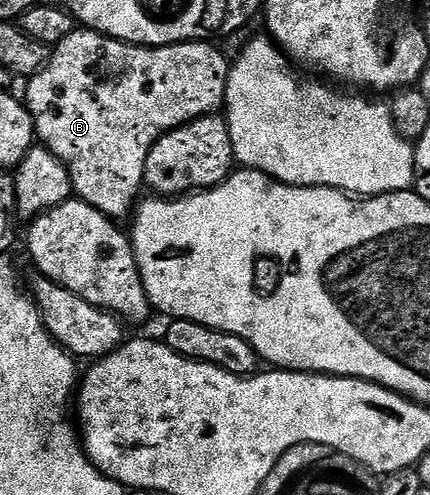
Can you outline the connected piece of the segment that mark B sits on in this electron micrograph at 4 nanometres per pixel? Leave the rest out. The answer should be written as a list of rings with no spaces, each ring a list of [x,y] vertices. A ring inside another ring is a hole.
[[[83,27],[73,29],[70,35],[66,35],[66,39],[62,39],[62,43],[55,45],[51,50],[48,62],[27,82],[28,97],[26,96],[26,104],[28,113],[32,116],[35,140],[43,148],[49,149],[64,164],[72,180],[73,194],[79,200],[90,203],[90,207],[102,211],[106,216],[113,219],[121,219],[120,217],[124,216],[127,218],[133,212],[134,206],[141,196],[141,194],[139,195],[140,189],[145,188],[144,168],[146,167],[146,155],[150,153],[150,147],[164,133],[174,131],[199,117],[213,116],[219,110],[216,108],[221,108],[224,105],[230,61],[219,48],[216,50],[214,46],[215,44],[206,41],[180,41],[177,45],[131,45],[125,41],[119,41]]]

